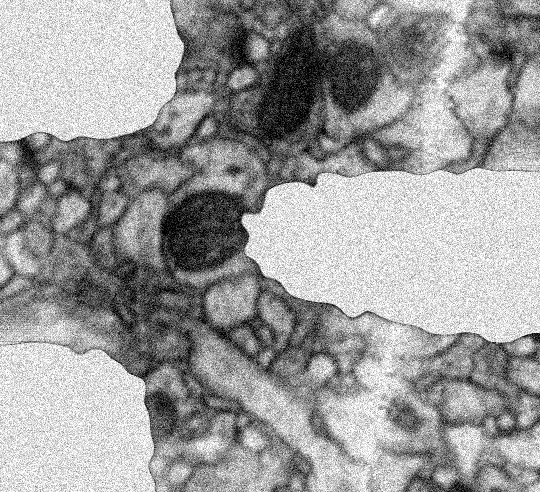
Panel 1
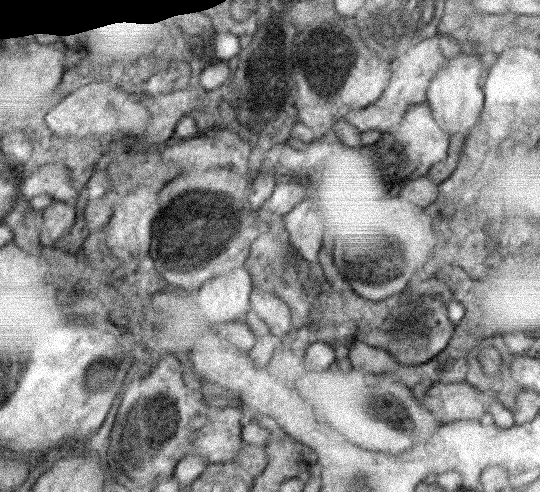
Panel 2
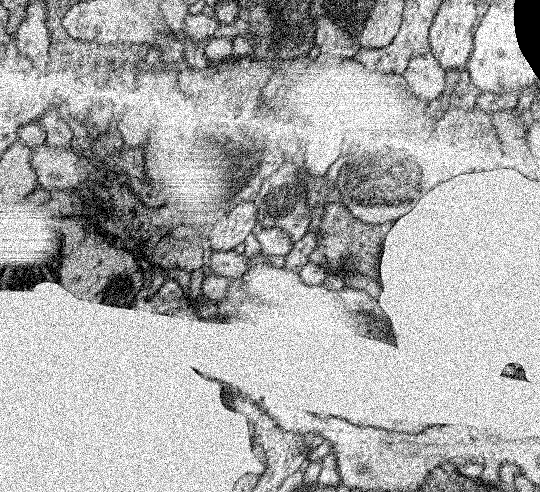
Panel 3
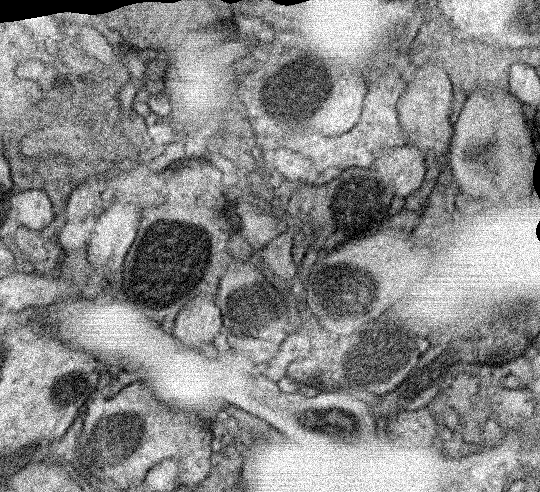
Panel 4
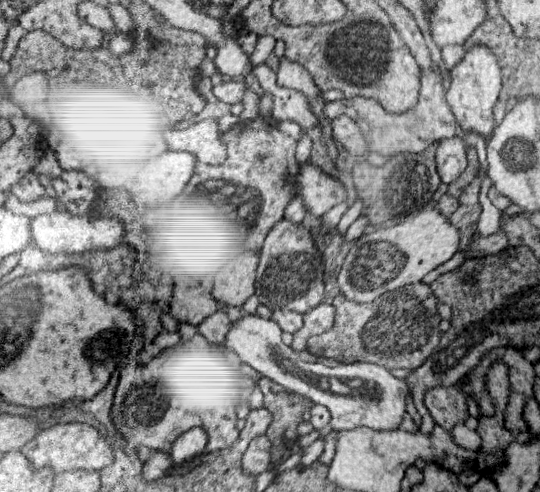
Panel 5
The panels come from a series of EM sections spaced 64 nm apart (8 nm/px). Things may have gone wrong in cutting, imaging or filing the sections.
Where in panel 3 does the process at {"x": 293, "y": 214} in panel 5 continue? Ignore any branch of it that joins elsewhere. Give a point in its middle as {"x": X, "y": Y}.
{"x": 291, "y": 147}

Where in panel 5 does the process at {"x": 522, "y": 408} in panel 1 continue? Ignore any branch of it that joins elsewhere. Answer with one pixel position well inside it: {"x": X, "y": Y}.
{"x": 534, "y": 415}

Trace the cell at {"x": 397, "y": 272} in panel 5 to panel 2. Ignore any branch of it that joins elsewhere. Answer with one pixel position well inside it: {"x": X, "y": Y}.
{"x": 381, "y": 245}

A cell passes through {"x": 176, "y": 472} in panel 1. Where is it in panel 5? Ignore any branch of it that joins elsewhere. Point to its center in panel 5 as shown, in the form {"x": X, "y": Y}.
{"x": 193, "y": 443}

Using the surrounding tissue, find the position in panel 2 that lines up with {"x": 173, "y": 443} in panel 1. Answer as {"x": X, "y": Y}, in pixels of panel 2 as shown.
{"x": 178, "y": 445}

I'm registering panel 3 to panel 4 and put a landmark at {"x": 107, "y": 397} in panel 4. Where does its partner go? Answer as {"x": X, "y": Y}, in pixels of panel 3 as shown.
{"x": 147, "y": 297}

